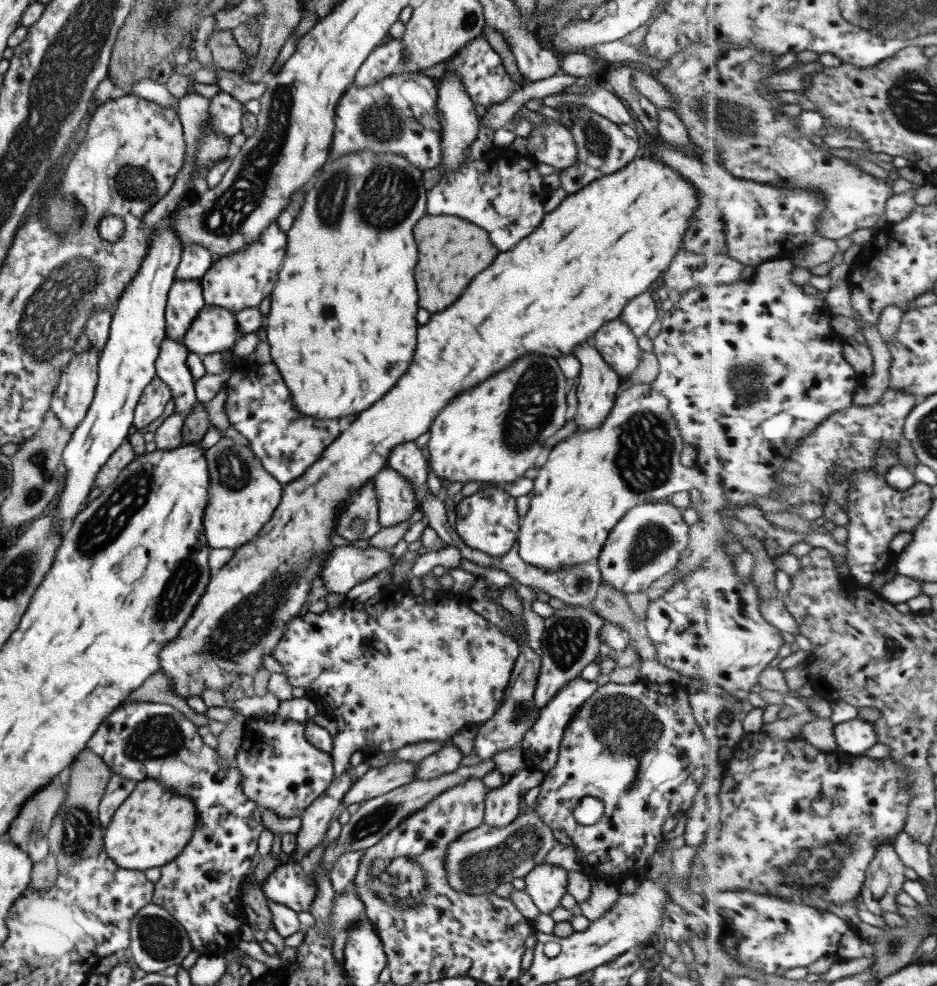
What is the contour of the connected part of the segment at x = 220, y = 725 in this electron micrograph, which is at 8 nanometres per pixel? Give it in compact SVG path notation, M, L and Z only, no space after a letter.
M157 669L149 678L145 679L143 684L140 684L133 692L130 692L129 696L122 703L131 701L169 704L183 714L183 716L187 717L195 727L206 726L209 728L209 732L217 737L225 728L226 723L211 720L202 714L193 712L185 704L184 699L178 694L175 694L171 686L171 681L168 680L169 678L166 677L166 674L161 669Z

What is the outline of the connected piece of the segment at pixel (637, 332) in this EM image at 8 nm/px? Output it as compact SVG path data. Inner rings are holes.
M642 292L626 302L619 314L636 339L645 335L647 328L656 319L655 316L655 305L647 292Z

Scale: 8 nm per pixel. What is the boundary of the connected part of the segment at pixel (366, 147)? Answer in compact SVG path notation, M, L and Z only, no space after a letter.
M413 70L394 72L369 86L349 86L335 106L328 161L347 153L369 151L402 156L420 171L435 168L442 157L436 102L434 81Z

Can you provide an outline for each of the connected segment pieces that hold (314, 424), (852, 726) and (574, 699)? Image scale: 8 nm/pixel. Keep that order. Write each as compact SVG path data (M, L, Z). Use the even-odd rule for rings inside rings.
M273 361L257 363L257 366L253 366L253 370L245 369L245 372L243 368L237 368L237 372L233 368L224 384L226 395L223 410L230 427L248 440L250 450L261 462L261 467L282 486L301 477L305 470L319 459L325 447L339 436L337 419L314 419L298 413Z
M856 717L836 724L835 740L838 752L851 753L855 756L866 754L873 746L879 744L873 723Z
M580 677L566 682L549 700L543 708L539 709L538 717L533 722L533 727L523 735L518 747L522 751L524 766L534 768L546 773L554 766L558 748L561 744L563 732L576 710L585 702L598 686L595 681L585 681Z

